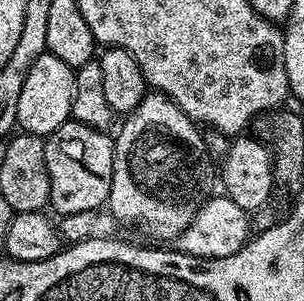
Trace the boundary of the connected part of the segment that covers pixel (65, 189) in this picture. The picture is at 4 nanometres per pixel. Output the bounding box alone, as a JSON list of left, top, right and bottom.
[44,118,114,214]

